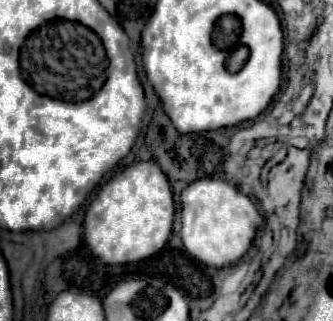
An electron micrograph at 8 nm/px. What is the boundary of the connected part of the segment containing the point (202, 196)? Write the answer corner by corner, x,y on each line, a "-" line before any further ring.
197,179
181,193
181,223
185,251
197,261
221,269
237,263
247,253
263,217
253,201
235,185
223,179

